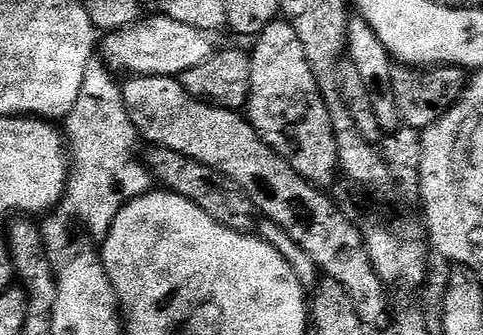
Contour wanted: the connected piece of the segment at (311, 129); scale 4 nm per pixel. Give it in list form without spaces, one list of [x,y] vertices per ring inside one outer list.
[[[278,20],[267,24],[253,44],[249,54],[251,88],[247,107],[250,124],[270,148],[299,172],[299,176],[318,188],[329,188],[333,177],[339,174],[335,132],[331,132],[331,116],[327,104],[323,104],[319,84],[315,84],[311,64],[307,64],[299,35],[289,22]]]

